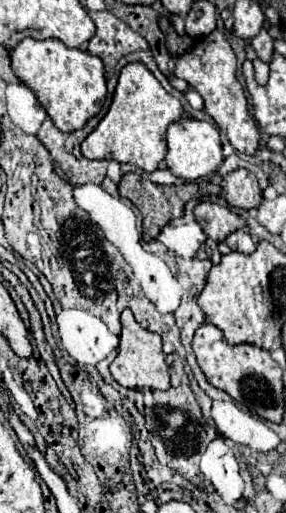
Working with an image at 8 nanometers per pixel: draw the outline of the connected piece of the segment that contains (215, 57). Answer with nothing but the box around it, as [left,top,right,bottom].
[175,30,261,154]

